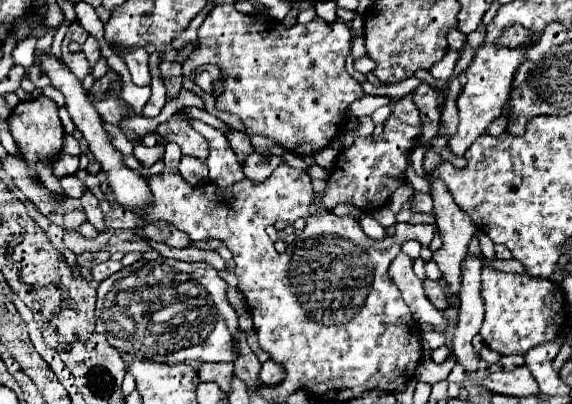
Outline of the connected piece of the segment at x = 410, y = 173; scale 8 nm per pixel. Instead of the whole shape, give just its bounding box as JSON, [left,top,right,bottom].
[406,160,430,193]

